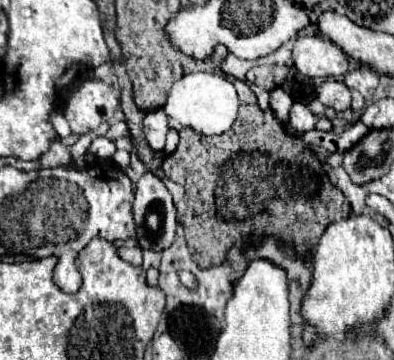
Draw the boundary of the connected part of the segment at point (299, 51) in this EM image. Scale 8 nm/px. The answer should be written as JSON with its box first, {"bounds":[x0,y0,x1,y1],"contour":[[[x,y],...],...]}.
{"bounds":[292,37,348,79],"contour":[[[298,37],[292,49],[294,67],[310,79],[338,77],[348,71],[348,59],[332,41],[320,37]]]}

